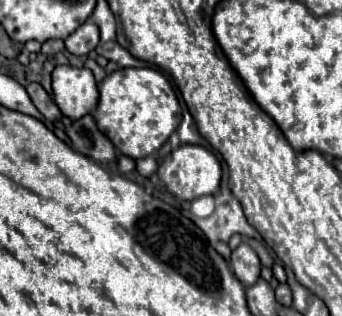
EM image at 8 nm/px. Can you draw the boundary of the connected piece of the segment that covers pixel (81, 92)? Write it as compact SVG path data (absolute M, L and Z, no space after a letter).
M57 66L53 72L53 100L71 120L91 114L99 104L99 92L91 70Z

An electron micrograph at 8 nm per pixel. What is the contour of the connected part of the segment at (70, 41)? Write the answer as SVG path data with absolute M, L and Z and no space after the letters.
M93 22L81 24L67 40L65 48L75 56L87 56L91 50L95 50L99 44L99 28Z

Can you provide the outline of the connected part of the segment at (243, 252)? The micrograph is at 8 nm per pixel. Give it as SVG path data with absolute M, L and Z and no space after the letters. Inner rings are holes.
M245 242L239 244L237 250L233 250L231 268L233 268L233 274L239 278L239 282L245 286L255 284L255 280L259 280L259 274L261 274L259 258L253 252L253 248Z

